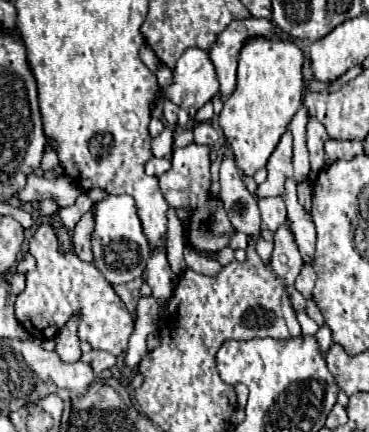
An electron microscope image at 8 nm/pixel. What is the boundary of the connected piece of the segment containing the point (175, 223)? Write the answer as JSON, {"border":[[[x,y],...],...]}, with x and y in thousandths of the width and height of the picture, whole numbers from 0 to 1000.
{"border":[[[474,481],[458,486],[458,532],[453,532],[453,602],[463,611],[463,625],[474,634],[491,634],[501,625],[501,602],[496,602],[496,519],[474,495]]]}

